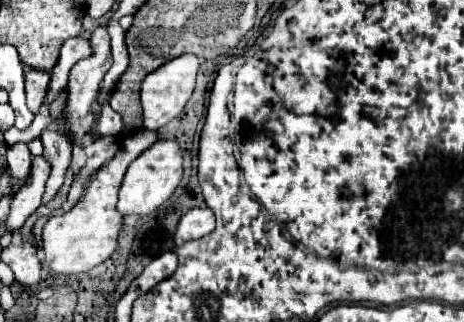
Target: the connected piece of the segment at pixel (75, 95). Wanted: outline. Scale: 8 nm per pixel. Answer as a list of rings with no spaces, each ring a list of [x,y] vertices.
[[[110,49],[104,51],[104,61],[98,55],[90,55],[90,59],[78,61],[68,79],[68,105],[66,105],[66,129],[70,131],[72,139],[80,143],[80,139],[88,133],[80,121],[84,121],[92,105],[96,103],[96,97],[100,93],[100,83],[106,75],[106,71],[112,67],[112,55]]]

